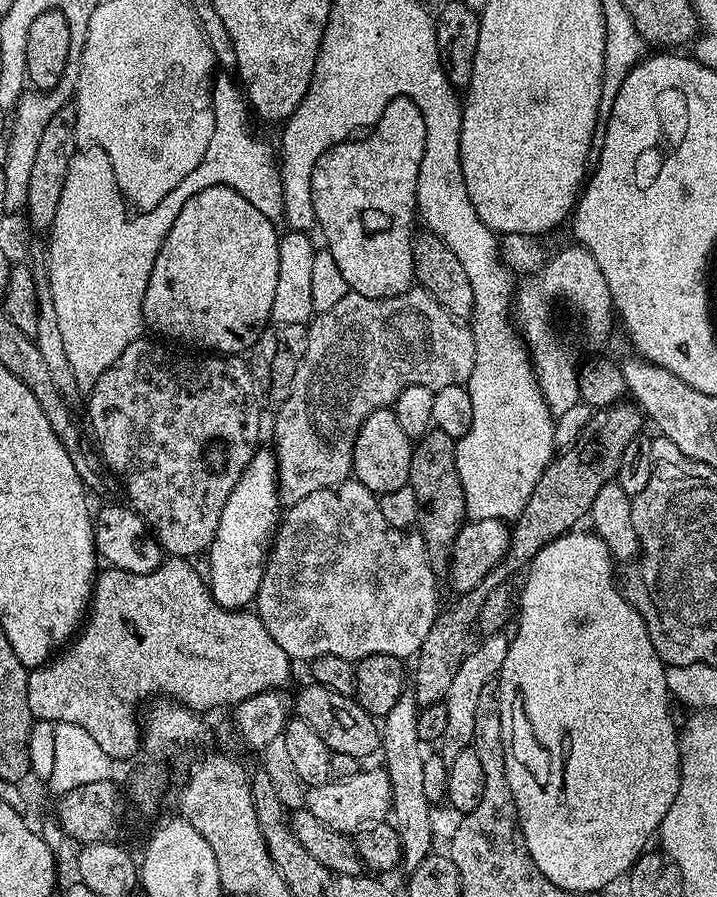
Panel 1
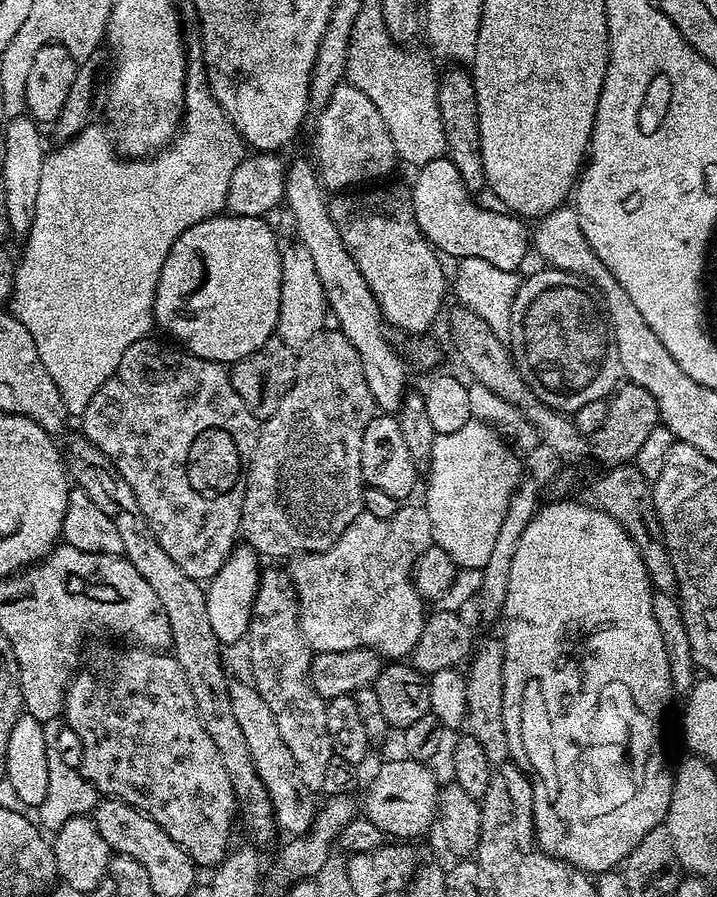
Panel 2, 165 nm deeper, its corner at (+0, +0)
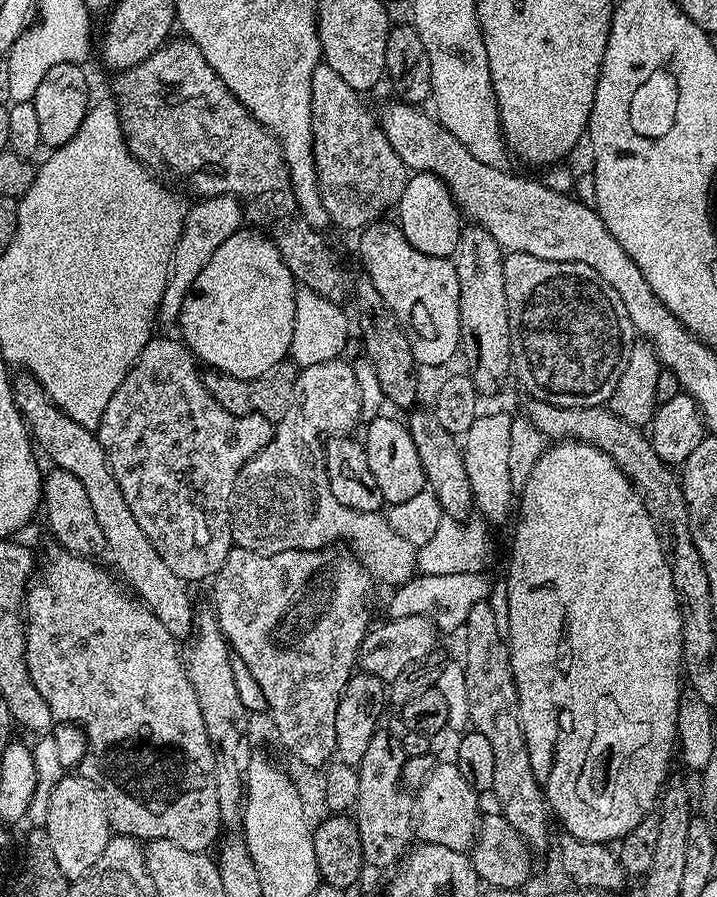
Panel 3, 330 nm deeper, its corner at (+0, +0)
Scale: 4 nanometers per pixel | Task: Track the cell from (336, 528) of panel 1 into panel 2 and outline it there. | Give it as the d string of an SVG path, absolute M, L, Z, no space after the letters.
M405 503L403 506L397 507L396 513L390 518L374 518L374 514L370 514L364 510L360 516L354 518L345 532L341 536L331 541L331 547L323 552L301 552L294 555L287 561L286 571L288 579L291 580L293 588L296 589L296 598L298 601L298 615L300 617L300 633L303 634L304 640L313 653L317 652L345 652L346 650L354 650L355 648L369 648L380 653L384 658L408 658L411 657L415 649L418 638L422 635L424 619L426 617L425 597L414 586L412 581L412 567L419 560L420 555L427 548L433 547L430 518L427 516L427 510L424 506L418 506Z

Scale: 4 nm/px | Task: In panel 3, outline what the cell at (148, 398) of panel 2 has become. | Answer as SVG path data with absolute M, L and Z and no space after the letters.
M159 338L149 340L146 347L141 350L138 358L133 362L132 369L128 371L126 378L122 378L122 386L118 386L118 390L114 390L114 398L110 398L110 402L106 402L106 410L102 410L100 415L100 425L94 431L96 441L100 443L102 450L108 455L108 465L112 471L112 476L118 482L118 490L122 490L122 498L126 500L131 514L134 514L135 521L138 522L143 533L153 543L154 549L162 556L163 562L166 562L167 566L174 570L178 578L193 582L193 580L204 580L207 576L208 579L215 577L216 572L222 566L222 562L226 562L226 554L234 547L228 518L228 509L232 506L234 482L238 478L242 466L246 466L246 462L250 458L257 456L260 449L265 448L270 443L274 424L273 421L262 418L262 414L250 414L249 416L230 414L230 410L221 406L204 384L204 378L201 369L198 367L196 357L188 351L179 339L176 340L159 340Z

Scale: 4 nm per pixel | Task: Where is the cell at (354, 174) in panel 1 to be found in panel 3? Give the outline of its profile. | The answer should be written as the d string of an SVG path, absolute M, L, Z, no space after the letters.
M384 223L369 224L359 233L363 271L370 278L370 282L374 282L374 290L378 290L378 294L384 299L384 305L391 310L396 321L408 335L410 350L414 354L417 365L444 364L455 352L457 355L460 348L460 287L456 265L451 259L427 256L422 254L422 250L414 250L414 246L406 242L399 223Z

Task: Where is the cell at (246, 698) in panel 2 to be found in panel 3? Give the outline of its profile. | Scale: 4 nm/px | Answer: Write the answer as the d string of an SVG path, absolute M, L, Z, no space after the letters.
M20 375L12 380L12 396L16 400L20 415L24 418L31 439L38 445L41 453L44 451L53 460L51 463L55 467L74 474L74 478L82 482L86 498L90 498L90 506L93 507L98 526L102 527L105 551L116 564L121 579L130 582L140 602L155 614L172 637L178 642L187 641L195 629L196 617L195 610L192 610L187 581L178 578L174 570L163 562L162 556L154 549L153 543L135 521L134 514L131 514L126 500L122 498L122 490L118 490L118 482L112 476L108 455L96 441L95 431L83 428L81 424L70 419L48 397L44 387L34 377Z

